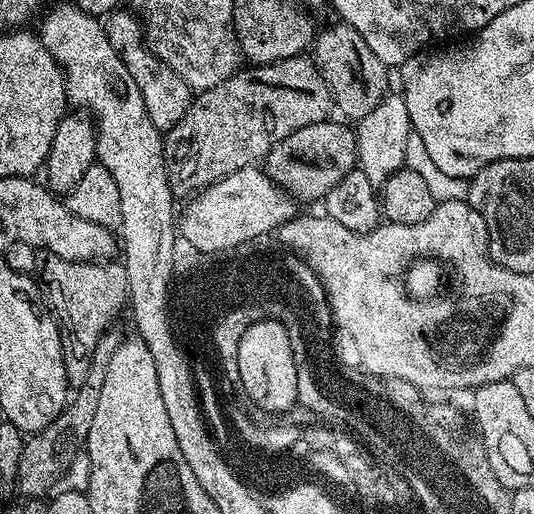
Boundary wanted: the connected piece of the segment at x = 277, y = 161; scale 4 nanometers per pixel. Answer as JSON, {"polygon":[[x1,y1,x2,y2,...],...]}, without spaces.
{"polygon":[[329,118,317,124,303,125,302,130,294,130,294,134,282,138,282,142,273,146,263,161,263,171,267,172,277,188,297,201,323,201,330,190,342,182,345,174,357,167,355,131,347,123,335,124,334,121]]}

